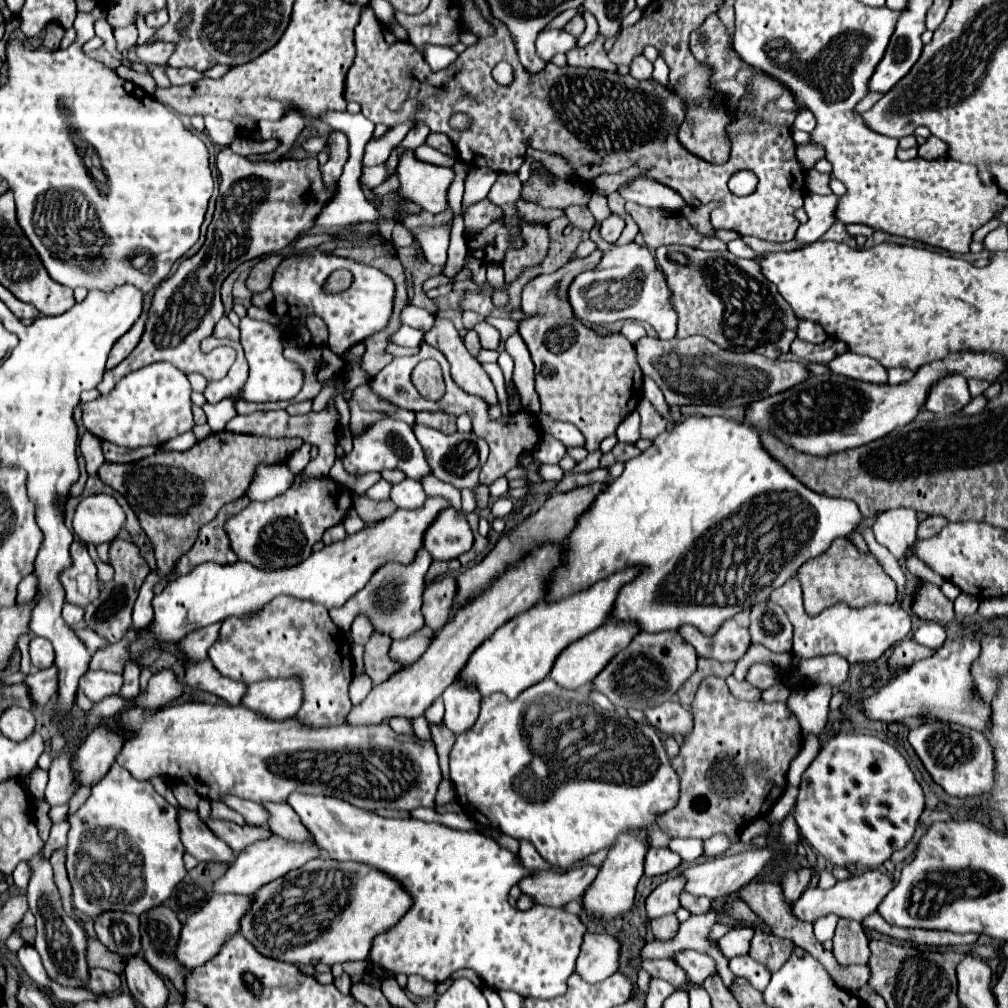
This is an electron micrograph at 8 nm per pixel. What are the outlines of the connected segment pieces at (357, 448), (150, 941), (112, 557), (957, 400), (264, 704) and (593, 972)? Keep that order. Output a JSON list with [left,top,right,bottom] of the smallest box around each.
[[343,418,429,480],[141,906,191,996],[85,538,151,644],[925,376,971,416],[243,676,303,720],[575,932,621,982]]

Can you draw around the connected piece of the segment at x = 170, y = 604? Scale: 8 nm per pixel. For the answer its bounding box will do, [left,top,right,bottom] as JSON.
[131,496,449,656]

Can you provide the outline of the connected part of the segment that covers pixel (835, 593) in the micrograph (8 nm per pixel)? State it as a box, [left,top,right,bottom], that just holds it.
[797,538,897,616]

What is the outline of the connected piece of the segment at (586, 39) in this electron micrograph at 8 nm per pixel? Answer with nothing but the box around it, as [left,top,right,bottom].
[581,11,597,46]

